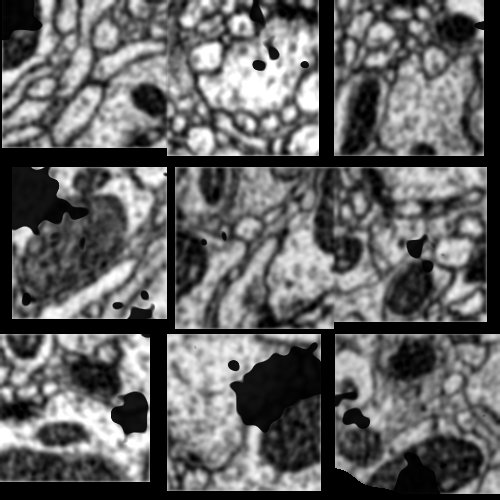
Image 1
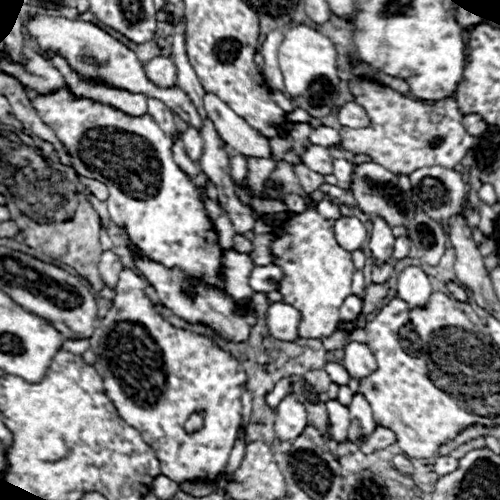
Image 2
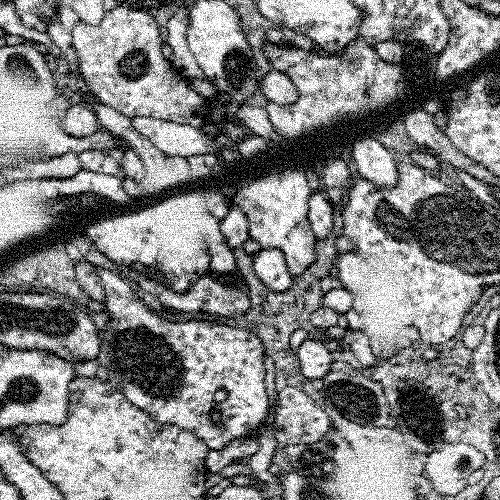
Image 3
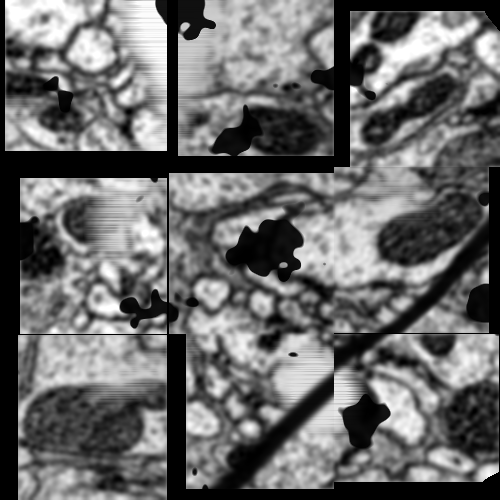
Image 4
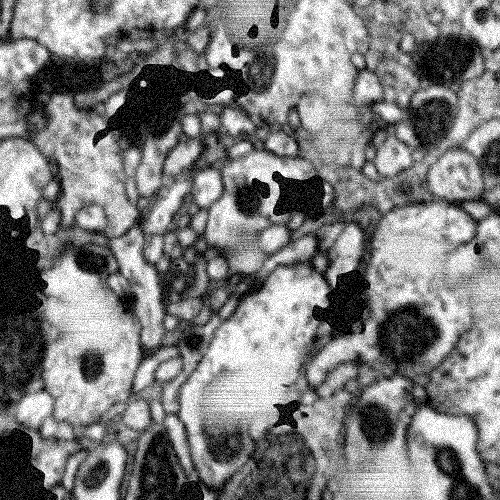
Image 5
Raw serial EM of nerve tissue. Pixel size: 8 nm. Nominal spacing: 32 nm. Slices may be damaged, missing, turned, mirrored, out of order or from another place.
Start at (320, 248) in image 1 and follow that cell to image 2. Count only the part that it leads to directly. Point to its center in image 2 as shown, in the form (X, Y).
(149, 198)

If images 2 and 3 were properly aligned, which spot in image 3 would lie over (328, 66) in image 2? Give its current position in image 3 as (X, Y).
(235, 33)

